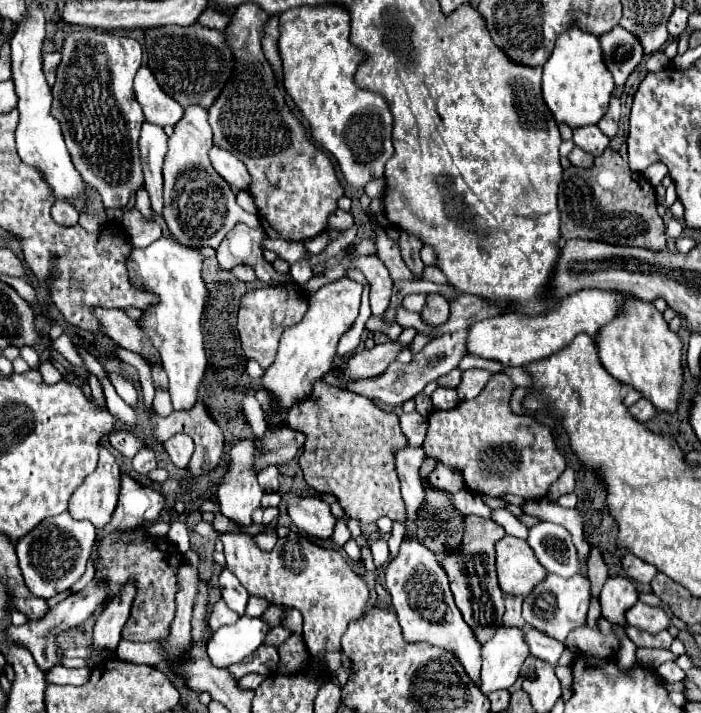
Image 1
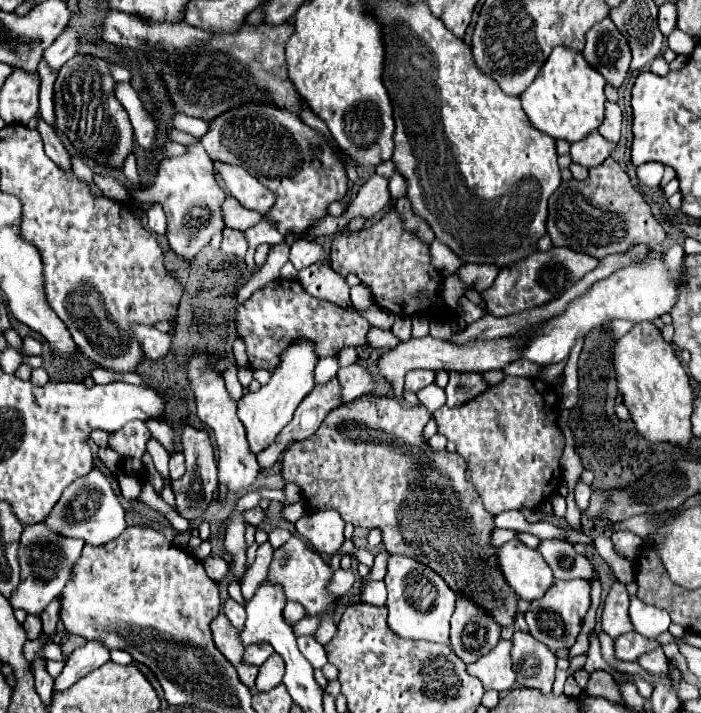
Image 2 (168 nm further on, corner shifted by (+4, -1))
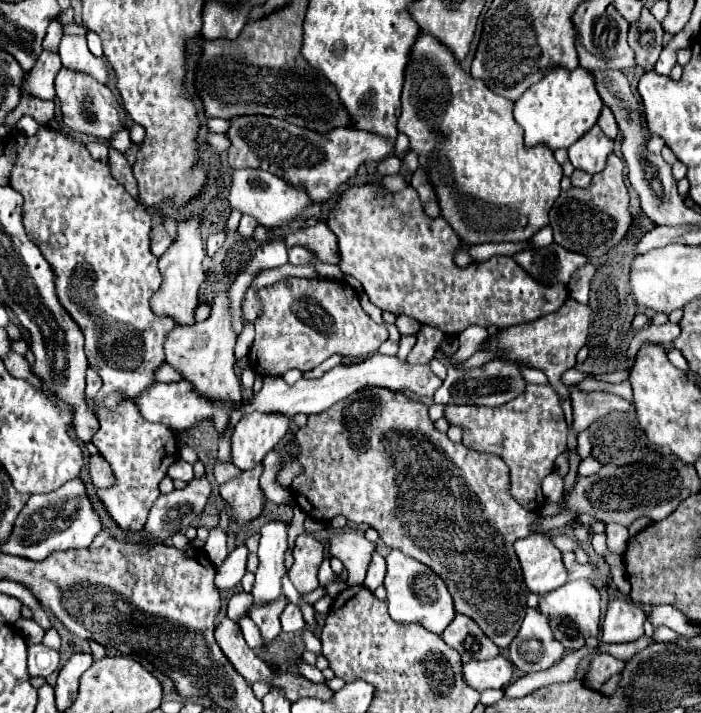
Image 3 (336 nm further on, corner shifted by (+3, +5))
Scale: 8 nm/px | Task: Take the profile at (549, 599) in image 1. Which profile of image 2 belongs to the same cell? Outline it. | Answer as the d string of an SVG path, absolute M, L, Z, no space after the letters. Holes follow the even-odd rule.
M555 580L555 584L547 590L543 598L531 602L531 608L525 612L525 620L529 624L529 632L539 642L547 644L547 648L551 648L553 652L569 650L581 632L581 624L589 606L591 598L587 580Z

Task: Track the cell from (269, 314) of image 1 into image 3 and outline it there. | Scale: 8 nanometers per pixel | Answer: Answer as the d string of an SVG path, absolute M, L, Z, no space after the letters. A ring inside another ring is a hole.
M284 278L272 286L258 290L262 302L260 316L256 318L256 338L248 352L250 368L258 376L282 376L284 372L298 368L302 372L316 368L332 354L342 356L368 356L378 352L380 344L388 340L384 326L378 326L360 306L356 292L344 280L326 280L326 278Z

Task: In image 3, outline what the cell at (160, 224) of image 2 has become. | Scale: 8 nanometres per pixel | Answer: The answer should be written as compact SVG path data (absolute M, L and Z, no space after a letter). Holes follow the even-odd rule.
M158 224L156 228L152 228L152 232L150 232L150 242L152 242L152 252L160 258L160 256L166 252L166 248L172 244L172 238L168 236L164 224Z

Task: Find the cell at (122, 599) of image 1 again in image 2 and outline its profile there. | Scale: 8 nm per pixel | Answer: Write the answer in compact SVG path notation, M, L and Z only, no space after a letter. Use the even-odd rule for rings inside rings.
M87 642L85 646L77 648L69 656L69 660L65 662L63 672L55 678L55 690L57 692L69 690L79 678L83 678L85 674L97 670L105 662L109 662L109 650L107 648L101 648L101 644Z

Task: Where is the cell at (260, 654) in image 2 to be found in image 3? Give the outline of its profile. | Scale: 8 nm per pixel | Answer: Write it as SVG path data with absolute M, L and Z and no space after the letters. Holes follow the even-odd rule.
M280 598L278 602L274 604L268 604L268 606L253 607L248 610L248 615L254 622L256 626L260 628L260 634L262 634L262 642L264 642L264 648L270 646L276 636L280 634L280 612L284 610L284 606L288 604L286 598Z

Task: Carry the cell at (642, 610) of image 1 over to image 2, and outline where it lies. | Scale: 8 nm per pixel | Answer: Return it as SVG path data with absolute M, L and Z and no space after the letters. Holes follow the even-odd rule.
M635 596L631 598L629 614L631 614L631 622L635 626L635 632L639 632L647 638L657 638L659 634L667 632L667 628L671 624L671 618L665 610L649 606Z

